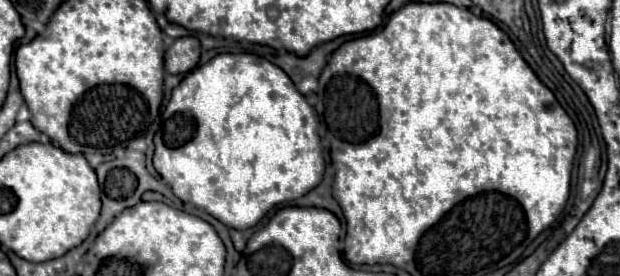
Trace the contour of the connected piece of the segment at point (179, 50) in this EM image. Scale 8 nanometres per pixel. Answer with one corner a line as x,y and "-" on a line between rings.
192,35
176,39
164,55
164,67
168,73
188,73
200,61
200,41

